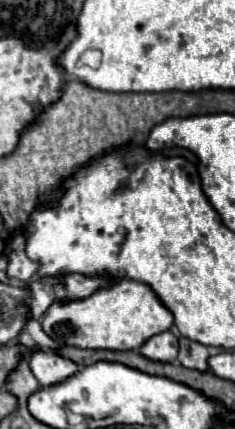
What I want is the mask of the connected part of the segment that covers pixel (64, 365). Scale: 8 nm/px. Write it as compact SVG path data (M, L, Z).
M34 351L28 357L28 365L42 387L48 387L48 383L60 383L60 379L68 379L68 375L74 375L78 371L78 365L70 359L64 359L56 355L54 351Z

